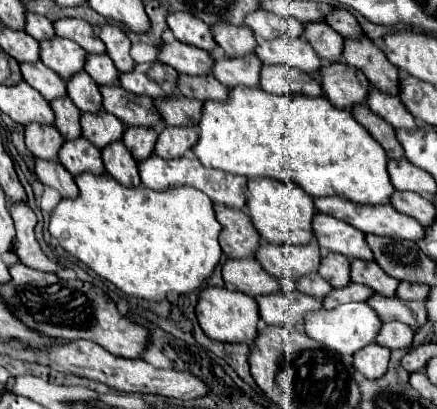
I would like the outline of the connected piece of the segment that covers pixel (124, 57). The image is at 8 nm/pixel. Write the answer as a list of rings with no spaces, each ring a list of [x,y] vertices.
[[[104,25],[100,31],[100,39],[106,45],[108,57],[114,61],[120,73],[128,73],[134,69],[134,59],[130,57],[130,39],[116,25]]]

